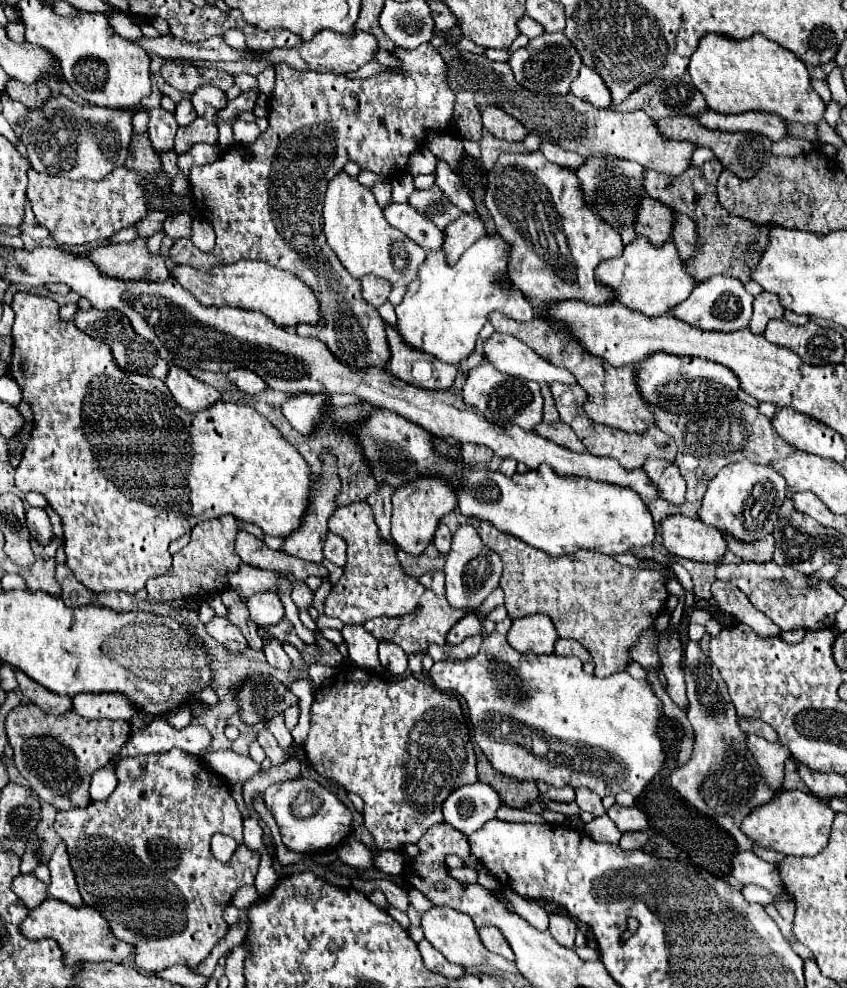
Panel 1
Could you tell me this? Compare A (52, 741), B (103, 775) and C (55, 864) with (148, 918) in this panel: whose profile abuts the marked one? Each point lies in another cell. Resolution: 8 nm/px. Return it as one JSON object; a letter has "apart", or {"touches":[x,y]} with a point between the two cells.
{"A":{"touches":[74,808]},"B":{"touches":[115,786]},"C":{"touches":[73,872]}}

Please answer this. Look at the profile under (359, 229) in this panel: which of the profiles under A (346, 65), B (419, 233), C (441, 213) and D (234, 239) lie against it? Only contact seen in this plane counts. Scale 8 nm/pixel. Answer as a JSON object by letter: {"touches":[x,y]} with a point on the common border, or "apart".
{"A":"apart","B":{"touches":[402,232]},"C":"apart","D":{"touches":[325,234]}}

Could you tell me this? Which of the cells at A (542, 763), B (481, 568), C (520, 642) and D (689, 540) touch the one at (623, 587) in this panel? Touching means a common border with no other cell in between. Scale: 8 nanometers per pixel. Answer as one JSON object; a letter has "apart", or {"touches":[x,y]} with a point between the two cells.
{"A":{"touches":[609,674]},"B":{"touches":[497,555]},"C":{"touches":[544,614]},"D":"apart"}

